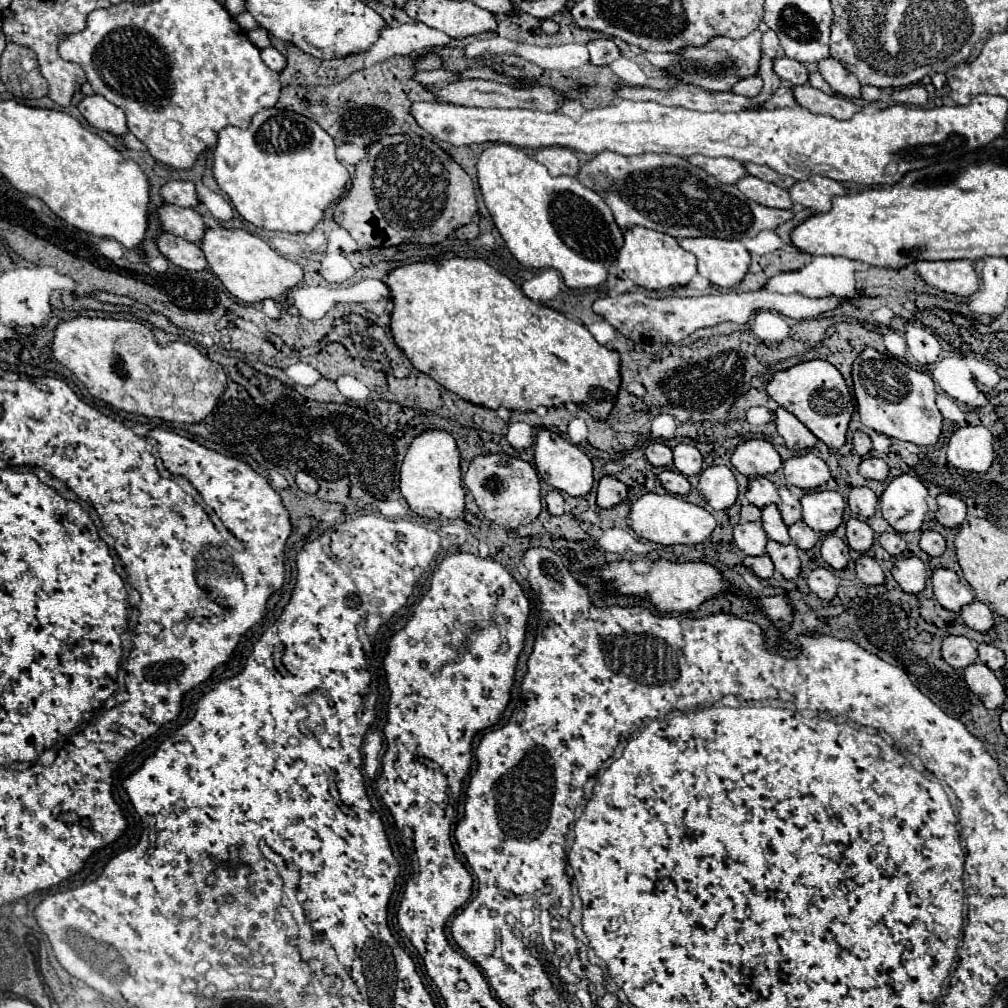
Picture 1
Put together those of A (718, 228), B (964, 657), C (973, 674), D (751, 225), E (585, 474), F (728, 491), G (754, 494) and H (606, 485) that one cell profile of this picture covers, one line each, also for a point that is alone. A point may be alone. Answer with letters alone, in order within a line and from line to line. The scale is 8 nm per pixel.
A D
B
C
E
F
G
H

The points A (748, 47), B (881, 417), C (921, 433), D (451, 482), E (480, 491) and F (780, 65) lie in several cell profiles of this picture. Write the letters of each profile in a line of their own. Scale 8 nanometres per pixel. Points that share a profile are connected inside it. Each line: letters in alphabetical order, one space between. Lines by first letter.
A
B C
D
E
F

